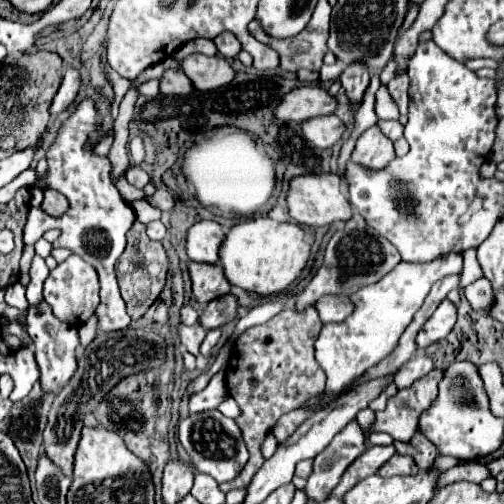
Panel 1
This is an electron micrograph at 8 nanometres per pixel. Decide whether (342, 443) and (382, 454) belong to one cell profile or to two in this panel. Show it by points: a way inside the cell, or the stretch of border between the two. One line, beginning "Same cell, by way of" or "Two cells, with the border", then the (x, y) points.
Two cells, with the border (331, 496), (332, 491), (336, 488), (336, 485), (338, 485), (340, 479), (343, 477), (344, 471), (346, 471), (346, 469), (368, 448), (368, 445)

